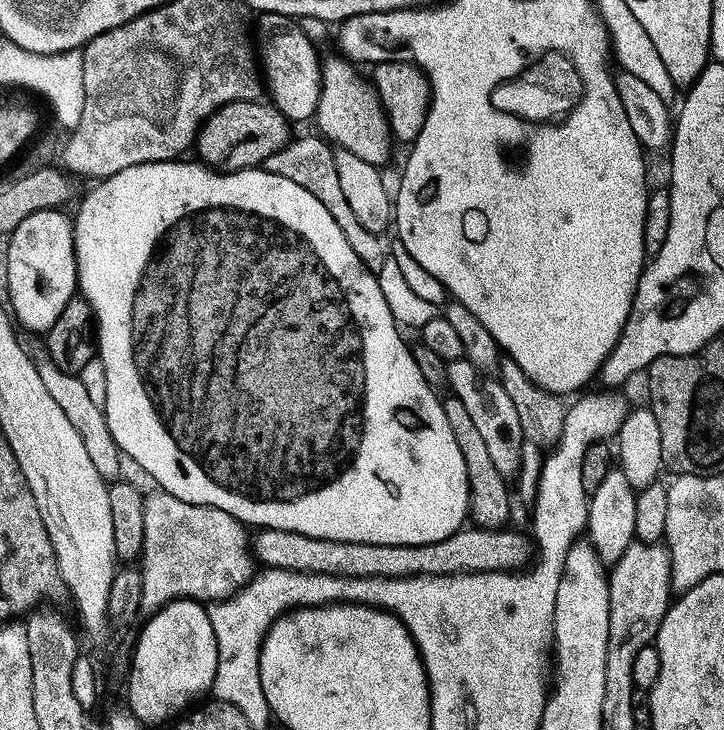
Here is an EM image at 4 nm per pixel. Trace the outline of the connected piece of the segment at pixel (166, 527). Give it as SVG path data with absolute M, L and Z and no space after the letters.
M213 509L212 521L208 518L188 518L182 512L174 518L145 517L143 522L144 536L140 553L140 571L142 573L142 606L152 612L174 600L188 599L197 603L213 604L227 600L236 595L250 579L246 570L246 532L247 529L239 520L226 516Z

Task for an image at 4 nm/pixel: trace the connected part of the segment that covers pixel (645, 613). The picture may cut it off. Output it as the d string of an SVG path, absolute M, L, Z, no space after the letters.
M633 543L625 550L621 560L611 565L608 577L608 614L632 620L640 632L646 632L652 641L660 629L662 618L670 607L670 581L672 562L663 547L651 543Z

